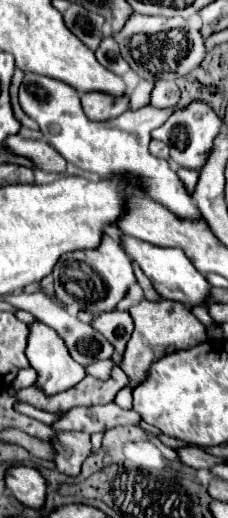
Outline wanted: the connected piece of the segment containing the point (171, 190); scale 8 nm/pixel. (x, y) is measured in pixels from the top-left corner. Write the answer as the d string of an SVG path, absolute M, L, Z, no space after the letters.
M24 74L24 82L20 86L20 106L32 120L38 122L42 138L52 144L66 162L86 172L94 172L100 178L132 184L140 194L146 194L180 216L180 220L202 220L192 194L186 190L178 174L170 170L166 160L160 160L148 152L150 132L162 126L174 108L158 110L154 106L144 106L140 110L126 110L112 120L94 122L82 112L80 94L76 88L40 74Z

